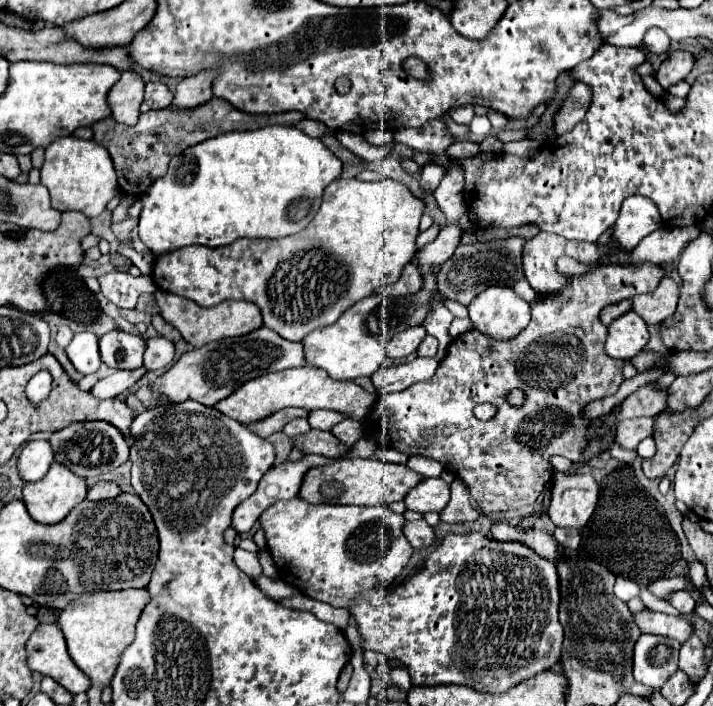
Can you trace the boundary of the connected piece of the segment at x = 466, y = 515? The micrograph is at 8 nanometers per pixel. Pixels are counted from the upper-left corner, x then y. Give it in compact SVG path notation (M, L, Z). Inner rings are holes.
M454 479L450 503L448 503L448 507L440 513L442 521L446 521L446 523L454 523L454 521L466 523L466 521L474 521L478 515L480 515L480 511L472 505L468 487L466 487L460 479Z

